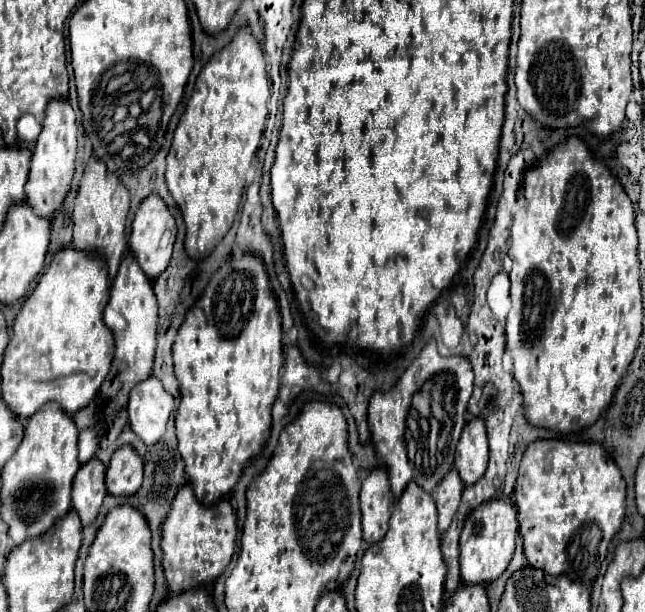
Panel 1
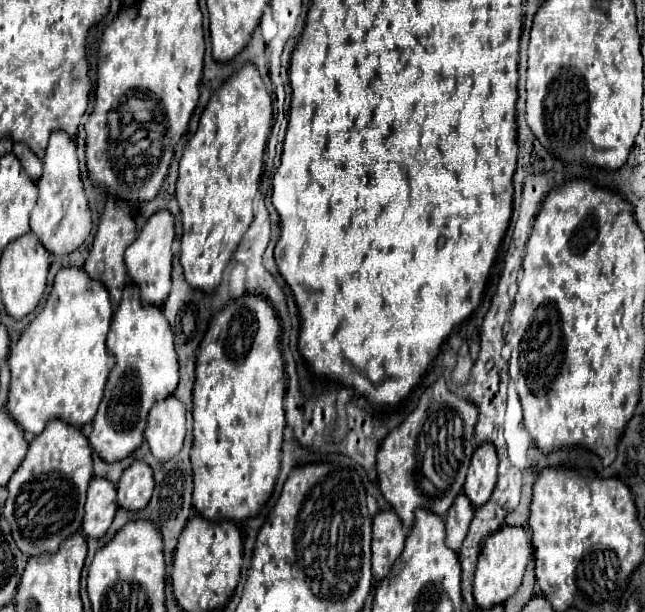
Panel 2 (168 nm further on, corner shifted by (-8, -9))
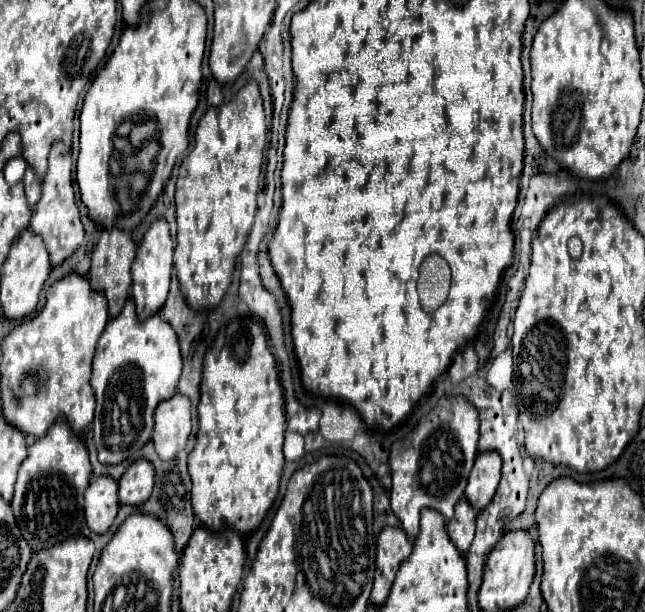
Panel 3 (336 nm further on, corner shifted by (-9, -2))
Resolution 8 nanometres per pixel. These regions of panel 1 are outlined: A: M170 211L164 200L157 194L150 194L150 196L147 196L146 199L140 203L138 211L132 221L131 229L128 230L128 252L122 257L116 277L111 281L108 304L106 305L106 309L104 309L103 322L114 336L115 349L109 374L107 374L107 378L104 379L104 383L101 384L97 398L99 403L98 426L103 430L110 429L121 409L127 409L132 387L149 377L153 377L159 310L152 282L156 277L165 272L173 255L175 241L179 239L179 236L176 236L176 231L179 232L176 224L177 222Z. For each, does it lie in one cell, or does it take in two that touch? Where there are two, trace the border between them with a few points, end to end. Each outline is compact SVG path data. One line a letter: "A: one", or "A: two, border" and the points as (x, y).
A: two, border (128, 252), (139, 266), (152, 281)

